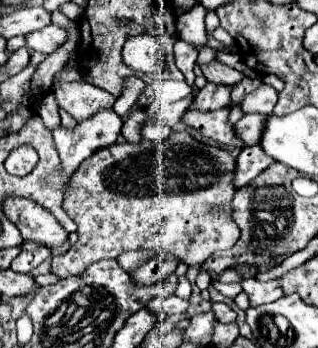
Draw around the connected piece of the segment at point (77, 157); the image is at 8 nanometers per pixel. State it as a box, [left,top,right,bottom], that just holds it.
[53,110,123,178]

